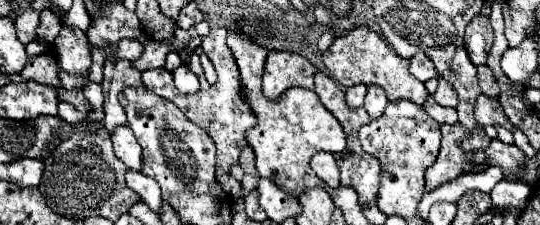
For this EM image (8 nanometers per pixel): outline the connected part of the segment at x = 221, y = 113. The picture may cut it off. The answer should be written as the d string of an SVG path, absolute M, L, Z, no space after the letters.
M211 28L209 36L203 36L203 42L201 42L205 54L209 56L209 60L213 62L215 72L217 72L217 82L209 90L199 90L195 94L181 94L173 82L173 76L165 68L145 70L143 84L153 94L163 96L169 102L173 102L193 124L203 128L213 138L213 142L217 144L217 168L225 168L225 172L229 172L239 162L241 148L247 146L245 132L257 124L257 116L253 114L253 110L249 108L249 104L245 100L243 84L239 78L239 68L237 68L237 62L233 60L233 54L225 42L225 36L227 36L227 30Z

